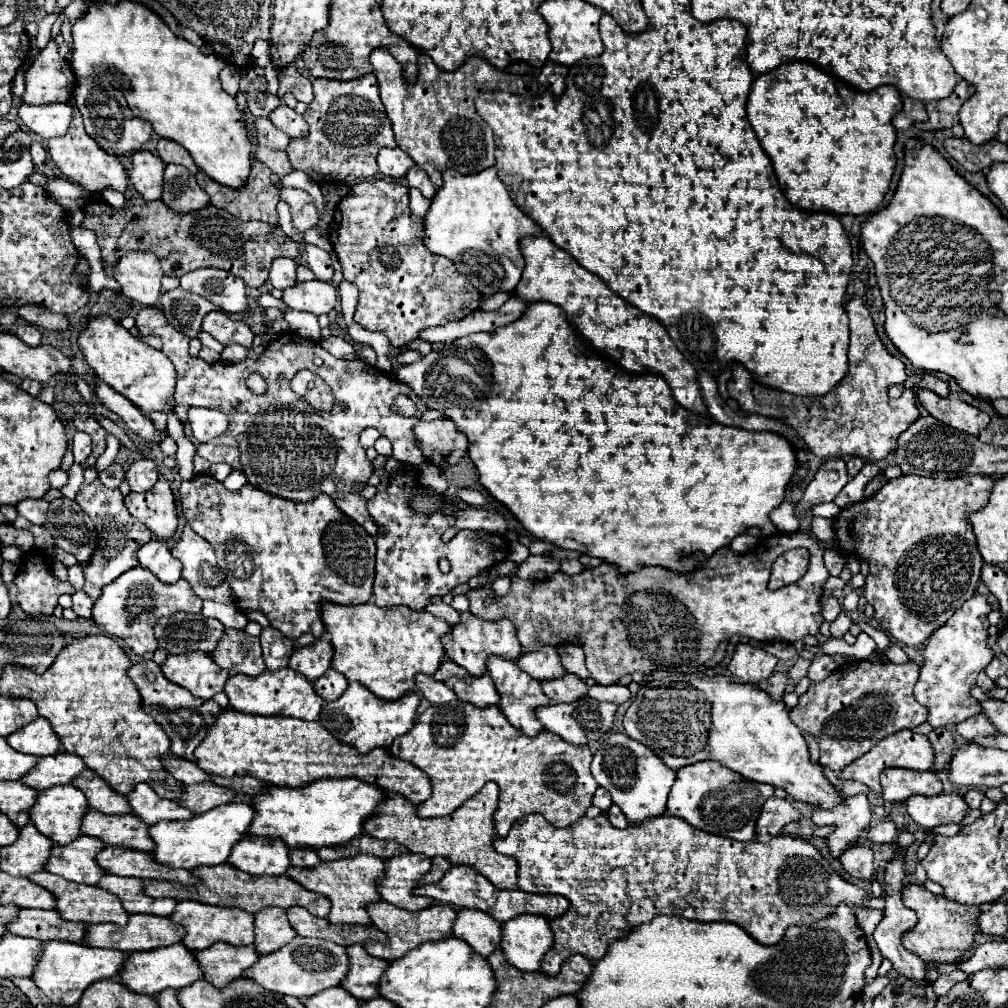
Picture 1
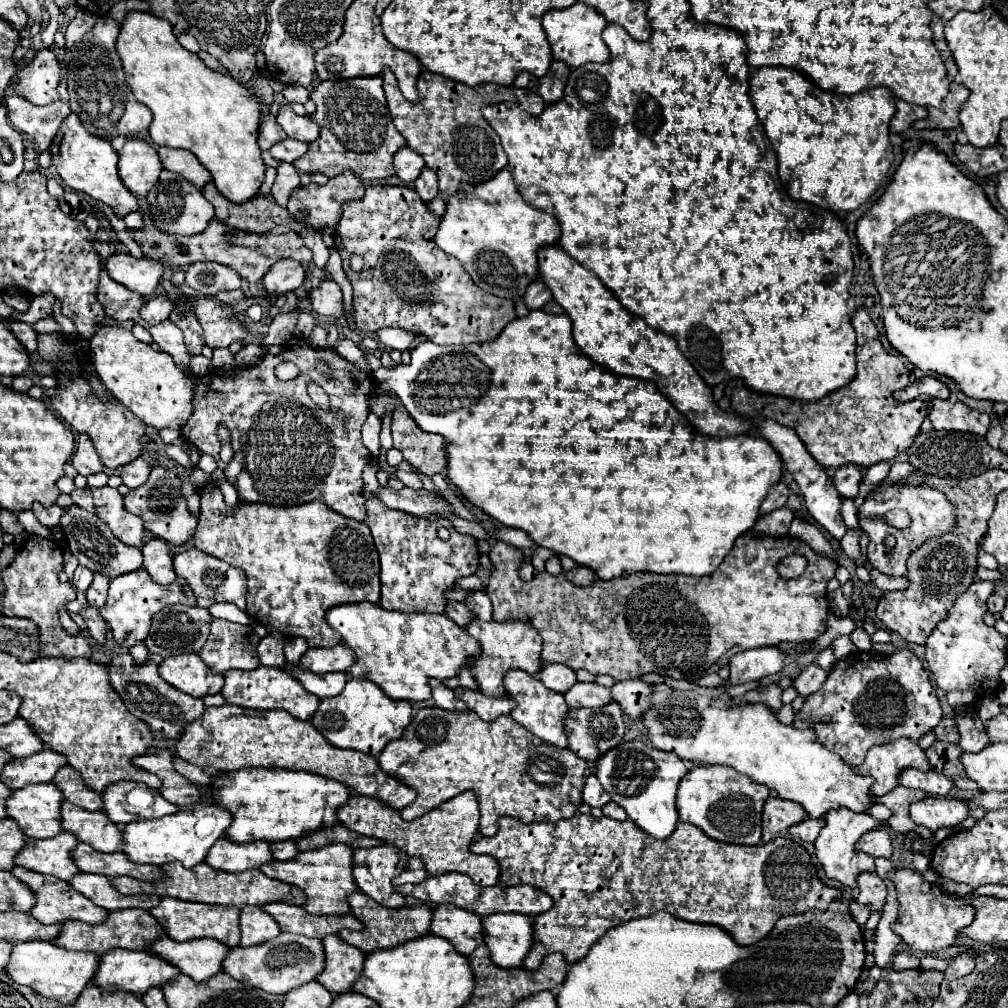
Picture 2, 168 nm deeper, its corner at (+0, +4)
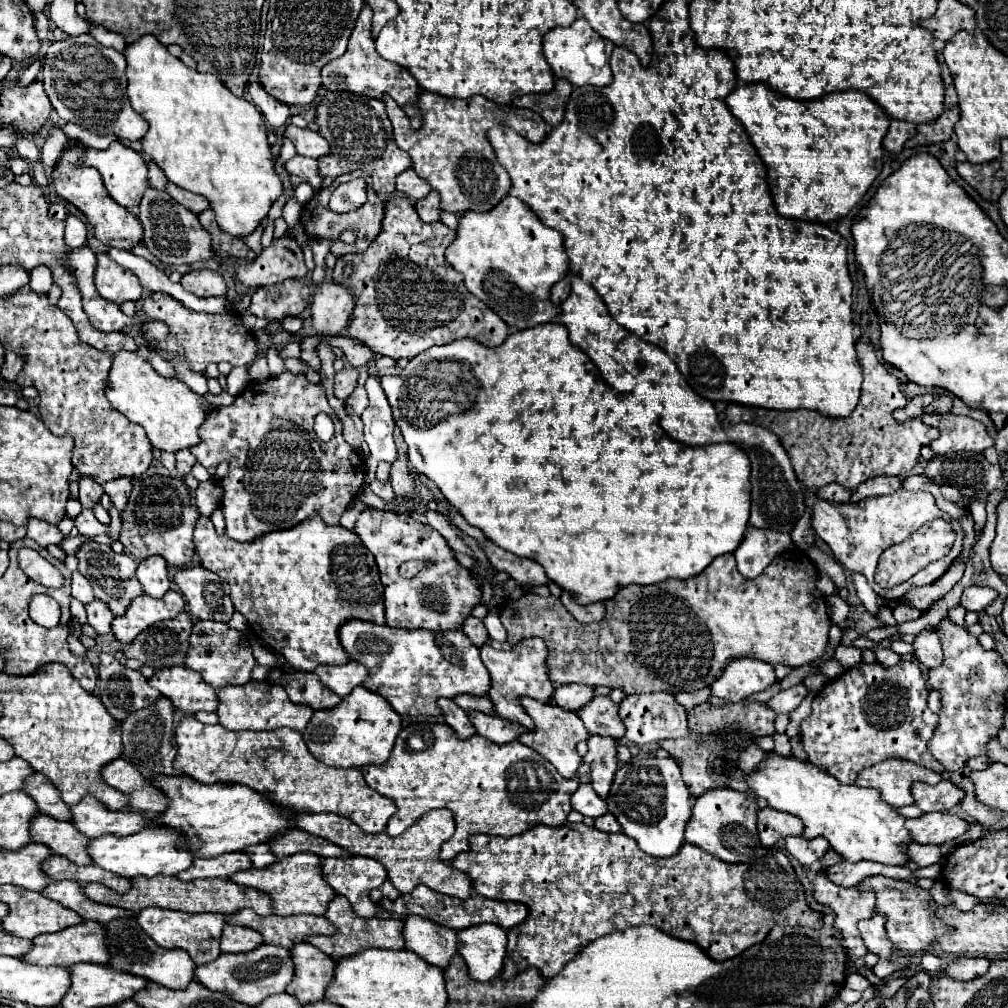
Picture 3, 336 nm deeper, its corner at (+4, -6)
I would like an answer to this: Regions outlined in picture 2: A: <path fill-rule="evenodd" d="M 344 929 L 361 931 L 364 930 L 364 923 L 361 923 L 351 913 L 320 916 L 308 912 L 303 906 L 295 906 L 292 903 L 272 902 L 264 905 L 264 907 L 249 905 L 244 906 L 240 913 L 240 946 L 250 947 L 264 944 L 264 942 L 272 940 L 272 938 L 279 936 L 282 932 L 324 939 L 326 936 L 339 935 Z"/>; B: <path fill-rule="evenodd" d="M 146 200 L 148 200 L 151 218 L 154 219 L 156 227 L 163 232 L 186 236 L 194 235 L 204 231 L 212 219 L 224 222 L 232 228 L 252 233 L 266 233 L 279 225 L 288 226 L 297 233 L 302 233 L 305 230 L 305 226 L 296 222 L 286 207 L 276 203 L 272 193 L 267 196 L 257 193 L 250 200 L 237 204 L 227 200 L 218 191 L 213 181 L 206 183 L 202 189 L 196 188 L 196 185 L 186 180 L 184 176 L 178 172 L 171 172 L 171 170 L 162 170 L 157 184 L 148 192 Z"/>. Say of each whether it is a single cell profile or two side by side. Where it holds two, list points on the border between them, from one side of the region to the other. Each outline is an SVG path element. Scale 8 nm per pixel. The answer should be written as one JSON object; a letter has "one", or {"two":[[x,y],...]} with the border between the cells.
{"A":{"two":[[263,907],[273,917],[282,931]]},"B":{"two":[[202,189],[204,197],[214,209],[215,218]]}}

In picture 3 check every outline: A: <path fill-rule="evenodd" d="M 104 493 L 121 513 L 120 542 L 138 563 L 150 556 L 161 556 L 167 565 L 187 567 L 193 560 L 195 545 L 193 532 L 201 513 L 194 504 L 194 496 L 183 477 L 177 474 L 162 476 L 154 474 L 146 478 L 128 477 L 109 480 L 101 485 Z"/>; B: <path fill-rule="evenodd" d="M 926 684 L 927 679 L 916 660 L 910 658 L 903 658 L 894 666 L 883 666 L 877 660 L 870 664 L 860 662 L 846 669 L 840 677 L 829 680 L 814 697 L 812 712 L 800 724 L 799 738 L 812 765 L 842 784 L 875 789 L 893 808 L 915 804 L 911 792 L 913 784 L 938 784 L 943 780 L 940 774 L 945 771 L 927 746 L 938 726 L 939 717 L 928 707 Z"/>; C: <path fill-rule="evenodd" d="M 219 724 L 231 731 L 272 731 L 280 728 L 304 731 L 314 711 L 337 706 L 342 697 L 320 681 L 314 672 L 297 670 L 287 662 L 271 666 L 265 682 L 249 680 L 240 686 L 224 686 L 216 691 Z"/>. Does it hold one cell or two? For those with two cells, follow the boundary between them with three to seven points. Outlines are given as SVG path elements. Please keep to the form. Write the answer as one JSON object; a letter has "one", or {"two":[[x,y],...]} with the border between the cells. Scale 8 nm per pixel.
{"A":{"two":[[133,479],[128,500],[122,513]]},"B":{"two":[[939,774],[924,765],[908,759],[889,757],[866,767],[855,778],[855,784]]},"C":{"two":[[265,681],[269,684],[279,685],[292,701],[308,705],[315,710]]}}

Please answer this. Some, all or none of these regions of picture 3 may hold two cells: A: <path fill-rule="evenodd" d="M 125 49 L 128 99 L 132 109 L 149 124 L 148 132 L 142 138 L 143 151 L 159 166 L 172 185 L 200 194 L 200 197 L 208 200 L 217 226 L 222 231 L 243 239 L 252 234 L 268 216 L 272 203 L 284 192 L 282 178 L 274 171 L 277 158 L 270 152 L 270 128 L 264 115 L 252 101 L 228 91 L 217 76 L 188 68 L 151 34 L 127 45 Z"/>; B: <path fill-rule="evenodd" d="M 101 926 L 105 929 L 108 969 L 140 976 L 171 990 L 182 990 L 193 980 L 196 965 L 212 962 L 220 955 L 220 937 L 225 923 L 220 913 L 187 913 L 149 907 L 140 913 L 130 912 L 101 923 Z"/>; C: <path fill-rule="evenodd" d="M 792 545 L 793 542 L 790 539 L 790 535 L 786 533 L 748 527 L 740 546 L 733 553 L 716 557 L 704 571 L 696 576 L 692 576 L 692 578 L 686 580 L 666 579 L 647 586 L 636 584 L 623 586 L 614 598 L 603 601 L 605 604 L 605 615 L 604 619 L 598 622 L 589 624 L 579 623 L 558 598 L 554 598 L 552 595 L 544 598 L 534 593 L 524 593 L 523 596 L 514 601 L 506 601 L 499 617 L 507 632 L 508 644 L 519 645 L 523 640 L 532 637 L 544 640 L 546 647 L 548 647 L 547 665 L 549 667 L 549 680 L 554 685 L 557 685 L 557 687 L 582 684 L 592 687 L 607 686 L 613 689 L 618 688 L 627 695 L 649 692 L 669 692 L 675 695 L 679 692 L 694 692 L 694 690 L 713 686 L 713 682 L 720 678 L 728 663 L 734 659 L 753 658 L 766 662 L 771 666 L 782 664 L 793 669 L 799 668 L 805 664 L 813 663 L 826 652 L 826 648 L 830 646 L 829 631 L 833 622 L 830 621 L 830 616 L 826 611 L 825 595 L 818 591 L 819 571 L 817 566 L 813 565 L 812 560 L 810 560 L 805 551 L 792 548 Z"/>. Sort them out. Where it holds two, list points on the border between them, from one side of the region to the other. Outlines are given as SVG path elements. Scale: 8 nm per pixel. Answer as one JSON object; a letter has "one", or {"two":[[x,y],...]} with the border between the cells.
{"A":"one","B":{"two":[[136,914],[137,923],[156,944],[166,948],[182,949],[197,964]]},"C":{"two":[[791,548],[776,555],[752,578],[745,577],[736,568],[733,553]]}}

